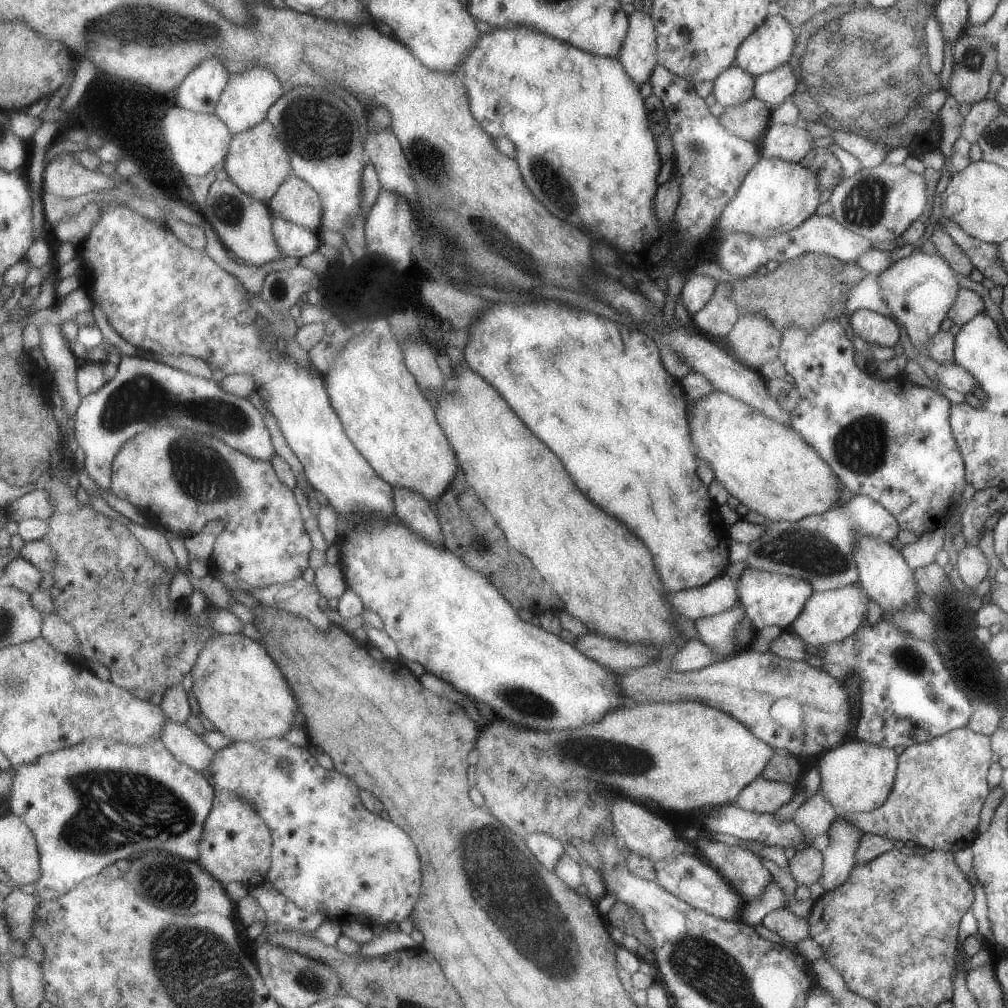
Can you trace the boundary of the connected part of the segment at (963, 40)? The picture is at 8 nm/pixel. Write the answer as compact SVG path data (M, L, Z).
M963 34L952 51L955 63L949 94L971 105L989 96L990 77L997 70L995 46L984 37Z

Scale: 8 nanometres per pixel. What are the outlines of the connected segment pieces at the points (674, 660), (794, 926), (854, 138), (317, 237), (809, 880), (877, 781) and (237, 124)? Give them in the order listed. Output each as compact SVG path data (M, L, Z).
M699 638L689 639L688 642L668 659L667 666L672 670L683 673L686 671L700 670L705 666L717 663L721 658L704 644Z
M786 907L769 912L761 922L768 930L780 935L782 939L791 943L798 943L811 938L809 922L799 918Z
M831 130L829 135L840 148L855 156L862 168L872 168L879 165L883 162L887 152L890 151L885 143L873 143L867 137L849 131Z
M274 214L275 235L286 256L310 256L323 244L321 235L298 223L281 219Z
M813 845L789 854L789 868L798 885L810 886L823 876L823 854Z
M852 736L838 748L828 749L819 757L819 790L836 809L842 809L846 813L869 813L888 800L895 783L897 764L898 756L893 748L875 745Z
M255 68L245 71L244 74L232 76L216 113L237 135L268 120L273 106L285 93L281 78L270 69Z

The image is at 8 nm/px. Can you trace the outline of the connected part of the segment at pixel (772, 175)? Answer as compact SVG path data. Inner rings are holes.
M762 157L745 176L736 196L726 205L717 224L720 232L744 233L761 237L781 235L815 214L820 206L820 194L817 174L800 163L791 163L780 159Z

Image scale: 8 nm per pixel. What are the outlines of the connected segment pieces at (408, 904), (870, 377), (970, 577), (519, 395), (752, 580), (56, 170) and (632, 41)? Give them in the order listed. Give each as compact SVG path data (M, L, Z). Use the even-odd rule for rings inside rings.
M274 737L271 739L264 739L258 742L250 741L233 741L233 743L216 751L213 765L207 770L207 777L210 782L217 787L218 791L231 790L232 792L241 794L245 799L248 799L257 809L258 812L266 819L266 822L273 830L273 837L275 840L273 850L273 869L269 874L269 882L283 892L288 898L291 898L298 906L304 910L313 913L324 913L329 920L336 920L341 923L360 921L370 924L372 927L377 924L392 924L397 922L402 924L407 918L413 916L417 909L417 904L420 902L424 886L424 872L422 872L422 856L418 852L418 846L414 842L414 838L400 828L396 822L388 822L386 818L370 812L360 796L360 786L352 780L346 778L346 774L342 774L341 770L328 770L319 761L319 750L312 742L305 745L297 745L290 739L281 739Z
M826 321L812 331L805 331L803 328L790 327L783 332L783 339L780 345L779 359L784 365L785 371L794 378L795 387L800 395L798 406L791 410L791 426L799 432L804 440L816 449L822 460L830 466L831 471L837 476L839 482L849 494L866 495L879 502L896 520L900 529L908 529L915 535L922 536L938 527L945 527L951 518L948 512L956 502L956 495L965 489L965 461L958 449L951 428L951 407L953 404L940 392L910 383L902 374L888 379L881 379L876 376L873 369L864 372L858 368L854 361L855 346L852 340L848 339L844 328L836 321Z
M967 545L958 553L957 568L960 578L968 588L976 589L988 576L988 560L980 547L972 545Z
M497 302L483 312L470 326L471 337L468 346L464 350L469 365L488 379L513 406L519 415L529 424L529 427L548 445L569 467L570 474L574 474L574 480L578 482L580 489L602 506L602 510L614 514L614 518L622 518L638 538L648 546L659 577L669 591L681 591L694 587L707 585L717 576L726 573L731 564L728 559L731 540L727 524L720 515L719 504L709 494L709 488L700 480L696 470L700 462L695 457L695 448L691 438L688 416L688 404L685 401L686 394L681 388L678 378L671 375L661 361L659 346L654 339L636 327L629 327L618 321L608 320L602 316L596 316L592 312L584 312L578 308L572 308L568 304L548 304L548 302L516 302L512 308L512 302Z
M750 566L743 570L737 583L739 602L758 633L766 626L779 626L782 631L789 630L791 622L800 614L814 591L810 582L801 578L753 569Z
M66 152L50 161L45 174L45 190L55 196L78 198L90 192L115 188L114 176L91 171L76 153Z
M635 10L630 16L630 30L629 37L625 38L624 45L622 45L619 58L624 64L625 69L628 71L630 78L642 86L644 83L649 82L652 71L657 64L657 32L654 26L654 21L651 15L644 13L644 11Z

